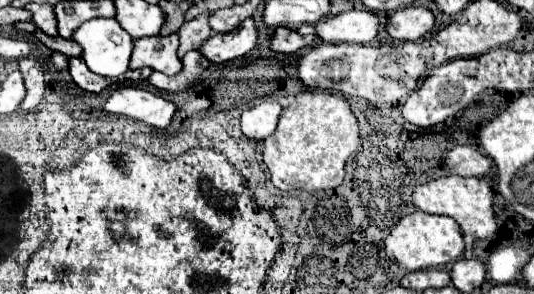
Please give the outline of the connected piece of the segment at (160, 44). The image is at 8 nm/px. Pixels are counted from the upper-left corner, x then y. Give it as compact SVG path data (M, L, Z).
M178 34L138 38L134 42L130 64L132 68L150 66L168 76L178 74L184 68L182 60L178 58Z

